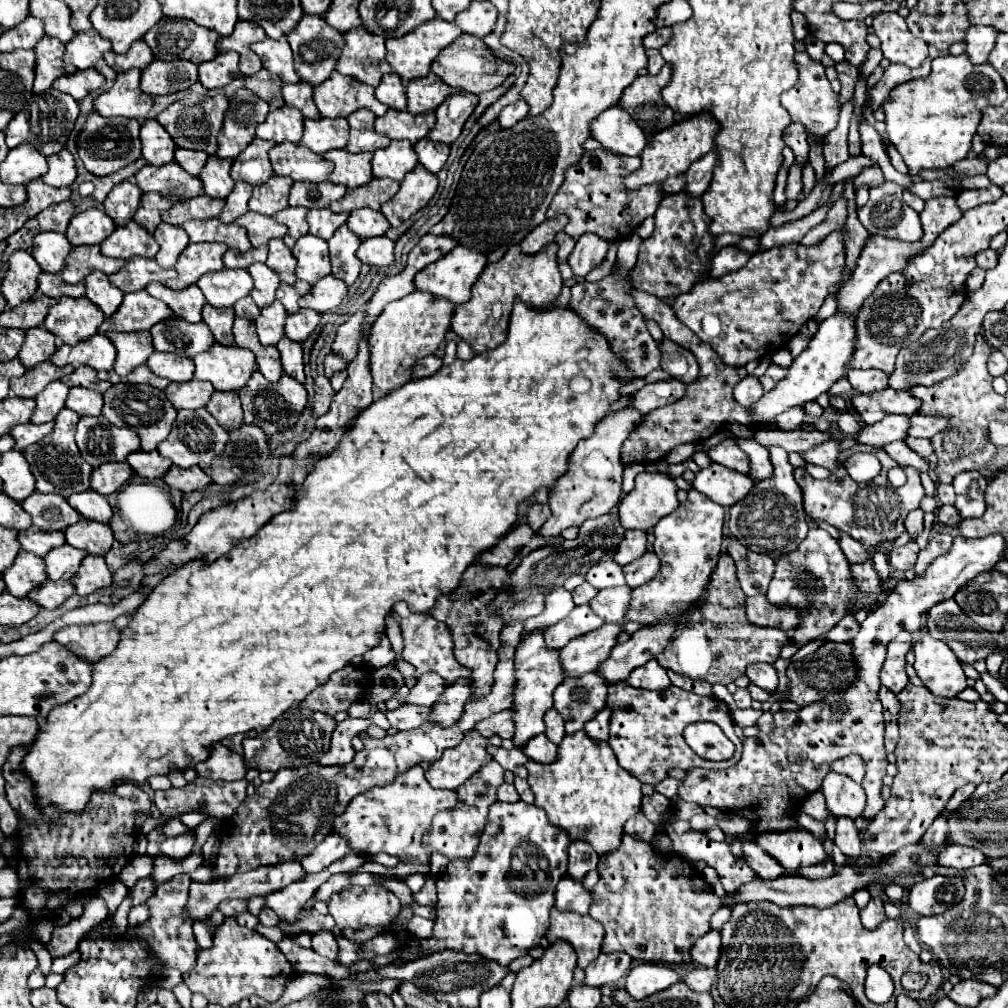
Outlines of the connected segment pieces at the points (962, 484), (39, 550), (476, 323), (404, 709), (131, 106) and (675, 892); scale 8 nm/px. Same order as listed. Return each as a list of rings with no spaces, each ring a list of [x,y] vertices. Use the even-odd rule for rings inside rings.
[[[961,472],[953,480],[957,502],[955,508],[963,518],[979,518],[985,512],[985,490],[987,480],[979,476],[979,472]]]
[[[25,530],[19,532],[19,542],[23,550],[33,552],[37,556],[45,556],[49,550],[65,544],[63,532],[41,532],[41,530]]]
[[[551,242],[547,244],[545,248],[541,248],[541,252],[535,252],[535,254],[523,254],[519,246],[511,246],[505,256],[499,260],[499,262],[493,262],[493,264],[487,264],[485,270],[481,272],[481,276],[477,278],[477,282],[473,284],[473,296],[469,302],[461,304],[455,308],[455,314],[453,314],[453,320],[451,320],[451,330],[455,334],[459,334],[475,352],[485,352],[485,350],[491,350],[495,348],[497,344],[501,344],[507,336],[507,324],[509,324],[509,314],[511,314],[511,306],[513,306],[513,300],[517,296],[521,296],[521,300],[533,308],[545,308],[547,304],[551,304],[559,292],[563,288],[563,278],[559,274],[559,264],[557,264],[557,244]]]
[[[401,706],[393,712],[387,712],[385,716],[393,728],[411,730],[411,728],[419,728],[421,724],[429,722],[429,712],[431,708],[423,708],[423,706]]]
[[[133,68],[121,72],[111,90],[103,92],[95,100],[95,110],[101,116],[123,116],[123,118],[145,118],[151,110],[153,98],[139,88],[141,70]]]
[[[623,836],[621,848],[617,848],[613,856],[601,856],[601,862],[597,866],[599,882],[593,888],[595,900],[591,904],[589,916],[601,922],[605,928],[603,952],[625,952],[635,960],[643,962],[675,962],[675,964],[691,962],[689,952],[693,944],[711,930],[709,920],[713,912],[723,906],[719,896],[697,872],[693,874],[689,872],[691,870],[689,864],[685,864],[687,868],[679,872],[679,858],[675,858],[673,862],[665,860],[665,870],[659,868],[661,864],[657,864],[657,860],[655,862],[641,858],[637,860],[631,852],[637,854],[639,850],[627,850],[627,844],[623,844],[627,840],[633,838]],[[647,878],[657,884],[655,886],[637,884],[639,880]]]

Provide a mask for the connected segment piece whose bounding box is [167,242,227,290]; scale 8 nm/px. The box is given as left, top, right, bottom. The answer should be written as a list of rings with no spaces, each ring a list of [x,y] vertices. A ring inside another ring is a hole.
[[[189,244],[177,264],[177,278],[175,280],[167,280],[167,286],[171,290],[185,290],[187,286],[195,284],[199,280],[199,276],[207,274],[207,272],[217,272],[223,268],[223,254],[227,252],[225,244]]]

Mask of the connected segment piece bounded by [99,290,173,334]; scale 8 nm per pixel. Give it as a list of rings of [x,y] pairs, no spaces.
[[[145,290],[127,294],[123,298],[123,304],[119,310],[105,318],[105,322],[99,326],[99,332],[141,332],[151,330],[157,322],[167,320],[173,312],[167,308],[165,302],[149,296]]]

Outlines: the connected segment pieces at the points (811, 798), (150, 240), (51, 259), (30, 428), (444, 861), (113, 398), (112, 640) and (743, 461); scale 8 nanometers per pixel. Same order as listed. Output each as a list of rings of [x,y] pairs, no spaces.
[[[815,791],[811,793],[804,801],[800,804],[800,810],[804,810],[805,813],[825,823],[829,810],[825,805],[823,794],[821,794],[819,791]]]
[[[133,220],[125,226],[117,226],[115,232],[101,242],[101,254],[109,258],[155,258],[157,252],[159,244],[155,242],[155,238]]]
[[[43,232],[33,240],[33,258],[45,272],[59,274],[65,268],[65,260],[71,252],[71,244],[65,234],[59,232]]]
[[[27,422],[27,424],[15,426],[9,434],[15,438],[15,446],[13,448],[23,452],[29,444],[35,444],[37,440],[43,440],[51,430],[53,430],[53,422],[45,422],[45,424],[39,424],[39,426]]]
[[[435,853],[430,858],[430,872],[433,874],[441,874],[448,864],[449,860],[446,857]]]
[[[113,384],[105,394],[105,406],[103,406],[103,416],[115,424],[115,426],[127,426],[135,430],[141,438],[141,450],[151,452],[157,448],[159,442],[163,442],[169,434],[169,428],[177,416],[177,410],[173,404],[167,400],[163,390],[157,390],[149,384]]]
[[[111,622],[89,626],[67,626],[55,632],[55,640],[69,652],[81,656],[81,660],[95,664],[109,656],[119,644],[119,630]]]
[[[725,438],[717,446],[713,446],[709,450],[709,458],[713,462],[723,464],[727,468],[733,468],[741,474],[749,474],[749,458],[745,456],[745,452],[741,452],[739,444],[733,438]]]

